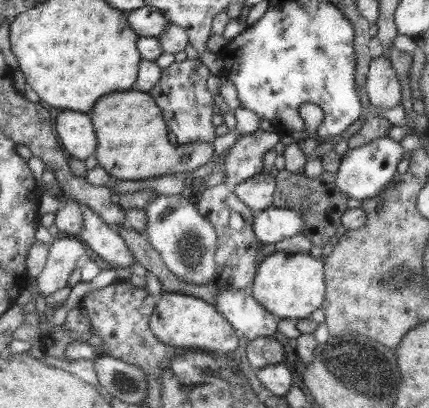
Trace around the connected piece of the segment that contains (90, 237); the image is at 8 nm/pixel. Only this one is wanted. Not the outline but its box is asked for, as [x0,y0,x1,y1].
[78,206,134,272]

